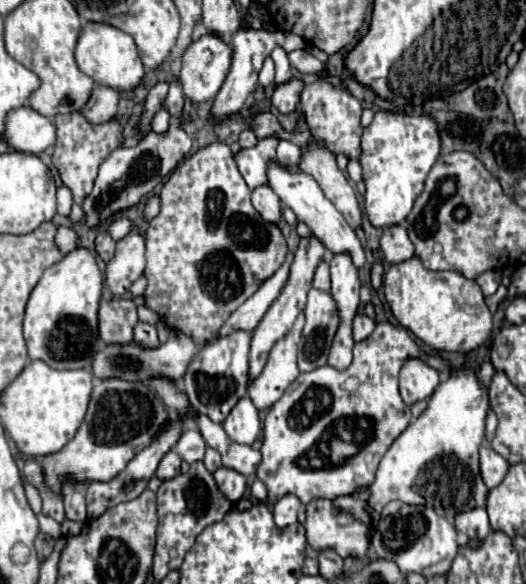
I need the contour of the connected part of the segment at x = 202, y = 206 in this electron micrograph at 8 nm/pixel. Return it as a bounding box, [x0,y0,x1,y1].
[144,142,286,342]

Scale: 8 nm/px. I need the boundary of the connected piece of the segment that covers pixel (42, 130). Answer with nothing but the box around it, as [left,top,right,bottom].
[2,106,56,154]

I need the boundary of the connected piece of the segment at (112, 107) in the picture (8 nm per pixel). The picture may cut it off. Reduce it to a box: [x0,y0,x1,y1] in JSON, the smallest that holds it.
[84,84,118,124]

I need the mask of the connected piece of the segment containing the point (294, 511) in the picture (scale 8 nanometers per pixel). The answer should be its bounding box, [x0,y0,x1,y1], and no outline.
[274,494,302,528]

